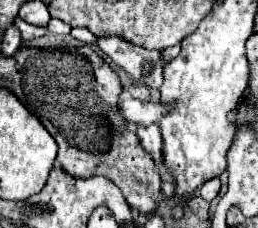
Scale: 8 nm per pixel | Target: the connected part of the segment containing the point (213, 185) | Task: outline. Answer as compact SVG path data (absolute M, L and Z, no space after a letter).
M212 178L212 180L208 180L208 182L204 182L204 186L200 188L200 196L204 198L204 200L214 200L216 198L216 194L218 194L218 190L220 190L220 178Z

